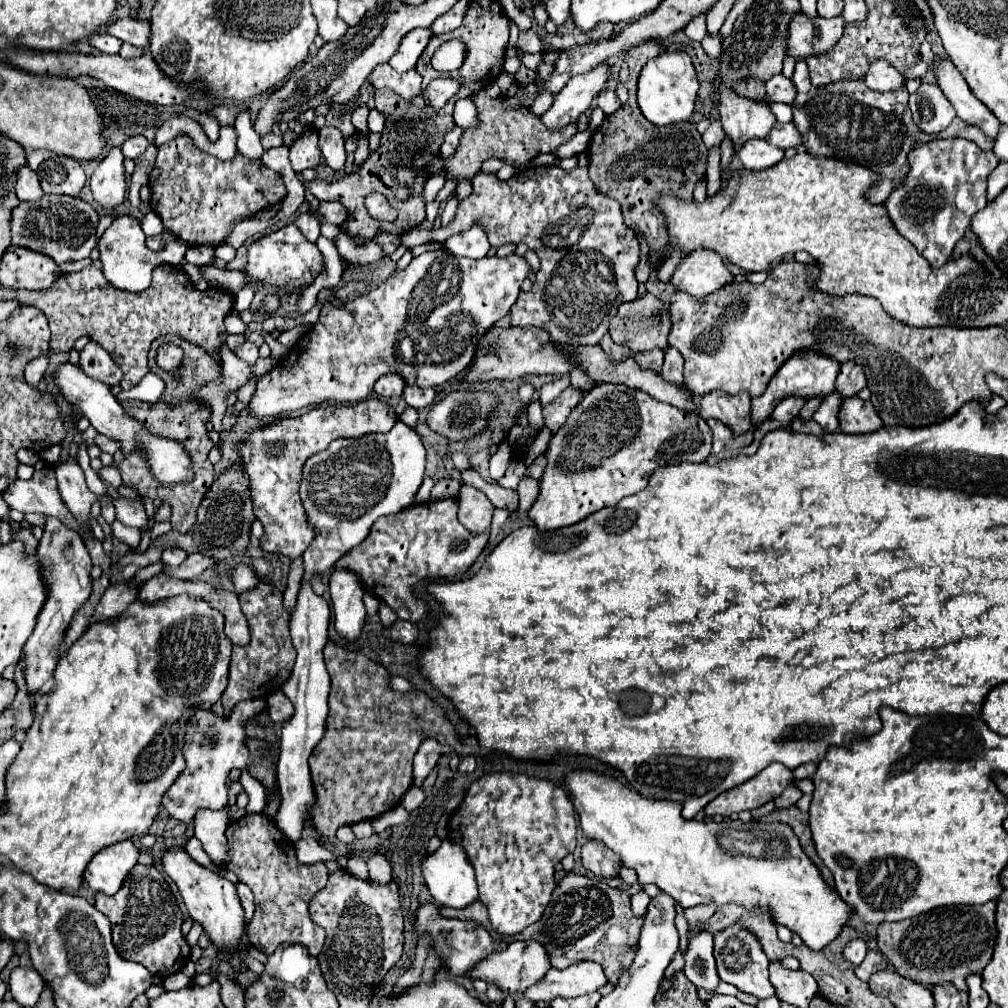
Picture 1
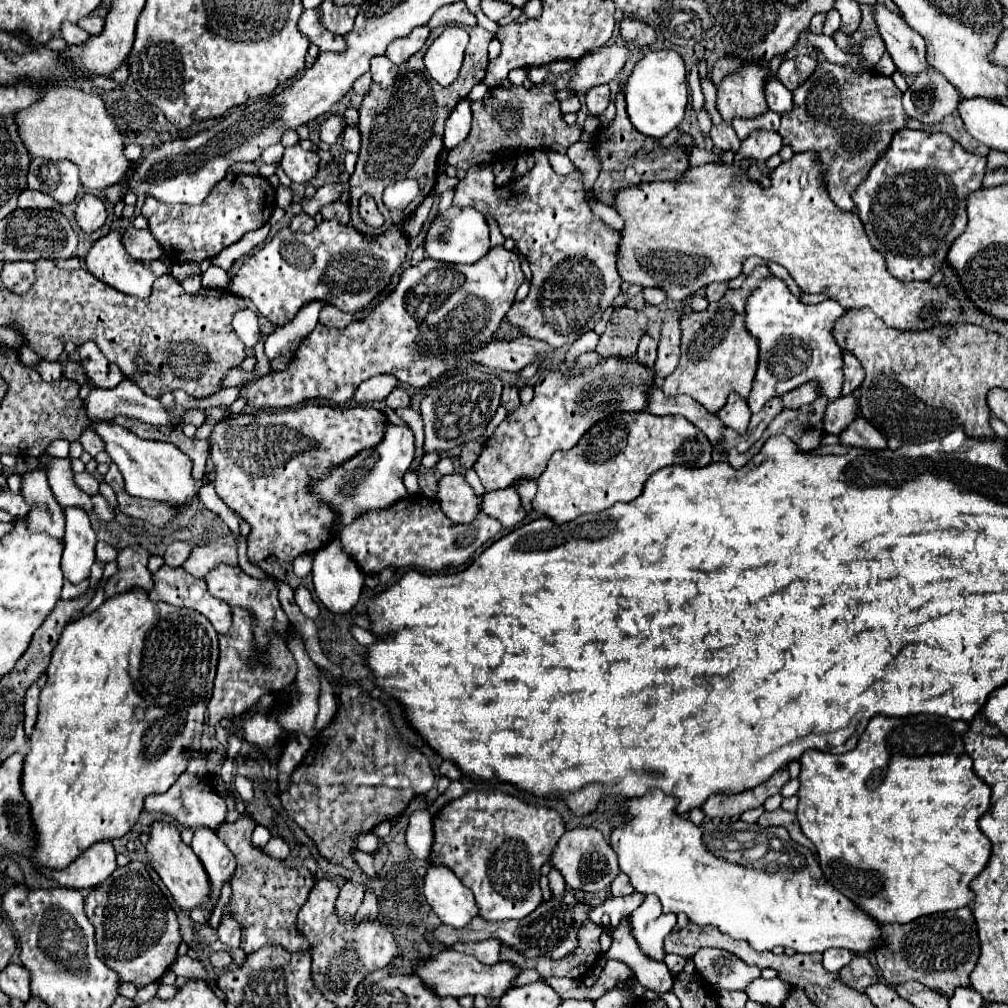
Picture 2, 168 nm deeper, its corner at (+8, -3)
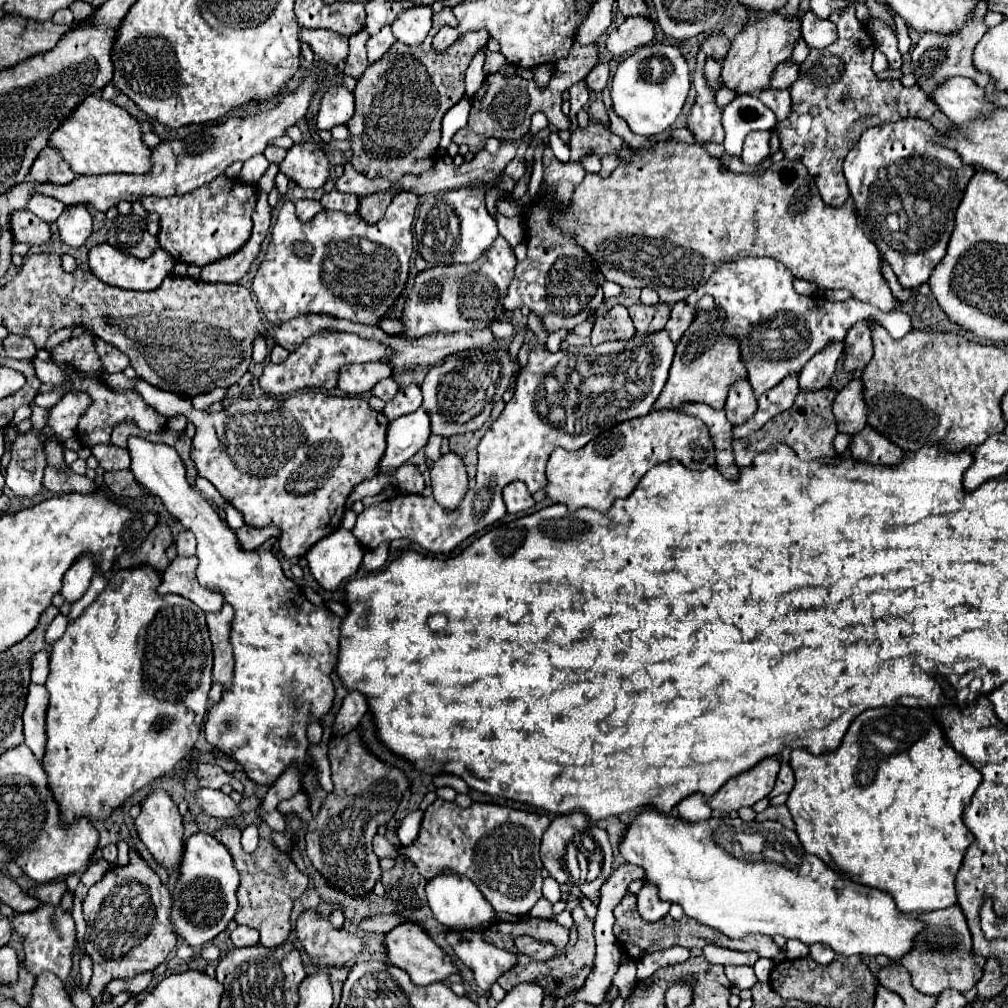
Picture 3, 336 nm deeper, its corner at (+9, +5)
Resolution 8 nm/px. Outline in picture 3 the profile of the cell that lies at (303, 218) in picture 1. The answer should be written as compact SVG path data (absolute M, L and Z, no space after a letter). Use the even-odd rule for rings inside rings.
M299 200L295 202L295 206L297 206L297 216L301 222L309 222L321 210L321 204L317 200Z

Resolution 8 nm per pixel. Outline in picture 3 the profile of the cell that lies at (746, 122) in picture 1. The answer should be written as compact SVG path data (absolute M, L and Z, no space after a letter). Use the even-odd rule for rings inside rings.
M773 12L765 20L759 20L755 24L745 26L731 42L731 50L723 60L723 70L721 70L721 80L723 86L733 90L737 96L739 94L759 94L763 92L775 68L791 58L795 40L799 38L799 22L797 20L785 20L781 14Z

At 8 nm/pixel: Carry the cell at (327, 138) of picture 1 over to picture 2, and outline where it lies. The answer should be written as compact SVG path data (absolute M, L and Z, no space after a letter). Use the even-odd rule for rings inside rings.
M338 114L328 116L320 126L320 140L334 146L338 142L342 130L344 130L344 122L346 122L344 116L338 116Z

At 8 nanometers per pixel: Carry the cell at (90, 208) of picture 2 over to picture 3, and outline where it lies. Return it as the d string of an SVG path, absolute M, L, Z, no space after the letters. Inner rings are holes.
M87 204L67 206L57 220L61 240L71 246L81 246L93 232L93 216Z

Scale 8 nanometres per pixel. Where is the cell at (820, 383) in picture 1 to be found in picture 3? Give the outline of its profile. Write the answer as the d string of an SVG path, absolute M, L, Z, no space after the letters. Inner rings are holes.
M749 256L733 264L721 264L707 284L687 298L687 304L695 308L704 295L713 296L715 304L727 316L725 332L739 338L741 358L745 360L749 384L757 398L777 386L785 376L799 374L817 352L833 342L845 340L847 330L859 320L873 316L893 338L903 338L913 328L911 316L901 310L881 312L879 308L855 298L829 302L821 296L801 296L793 290L793 274L769 256Z

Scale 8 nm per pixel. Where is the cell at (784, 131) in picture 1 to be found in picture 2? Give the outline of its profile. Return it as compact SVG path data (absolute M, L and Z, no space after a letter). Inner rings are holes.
M758 132L742 142L742 148L736 154L736 158L742 160L750 156L758 162L766 162L770 156L778 154L780 148L782 148L782 138L778 132Z

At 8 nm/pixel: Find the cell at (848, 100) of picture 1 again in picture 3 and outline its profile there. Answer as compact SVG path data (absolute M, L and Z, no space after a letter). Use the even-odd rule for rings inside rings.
M853 2L845 10L835 10L829 20L841 28L839 38L835 44L823 50L827 56L805 58L797 82L793 88L789 88L793 100L791 114L789 118L777 122L775 130L779 134L781 152L785 158L805 164L825 204L843 206L849 200L849 188L845 184L841 164L867 128L909 116L925 118L945 134L953 132L955 124L915 86L905 88L899 80L877 78L877 74L871 70L869 56L869 48L873 48L875 42L857 20Z

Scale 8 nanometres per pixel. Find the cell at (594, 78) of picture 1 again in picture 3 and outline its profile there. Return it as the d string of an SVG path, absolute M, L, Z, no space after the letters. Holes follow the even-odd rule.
M625 18L625 22L613 30L605 40L605 52L609 58L619 58L635 52L637 48L653 40L653 22L649 18Z

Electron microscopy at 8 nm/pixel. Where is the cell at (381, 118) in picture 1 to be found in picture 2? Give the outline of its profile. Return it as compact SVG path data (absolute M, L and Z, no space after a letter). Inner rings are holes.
M348 126L346 132L342 134L342 152L346 152L346 148L352 152L360 150L360 136L358 136L358 130L352 126Z

